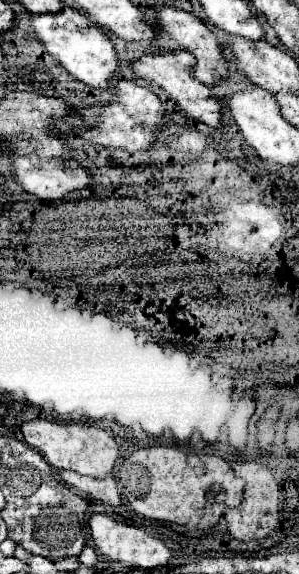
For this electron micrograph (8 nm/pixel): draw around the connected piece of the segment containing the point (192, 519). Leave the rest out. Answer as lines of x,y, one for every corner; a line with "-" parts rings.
145,446
145,448
135,448
129,456
121,458
119,468
115,472
117,486
123,492
123,498
131,504
131,508
145,516
145,518
157,518
173,524
183,524
189,528
209,528
219,522
223,516
223,510
227,506
237,506
241,502
243,494
243,480
235,476
233,468
229,466
227,460
219,456
209,456
209,454
189,454
181,452
177,446

